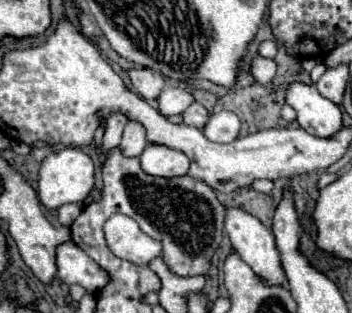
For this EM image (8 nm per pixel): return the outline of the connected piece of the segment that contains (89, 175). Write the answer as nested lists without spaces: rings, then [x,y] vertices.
[[[64,148],[60,152],[48,154],[44,158],[44,162],[40,166],[40,174],[38,174],[40,202],[50,210],[56,210],[56,208],[60,208],[62,204],[68,204],[68,202],[82,204],[94,188],[94,182],[96,182],[94,172],[96,172],[94,160],[82,148]]]

